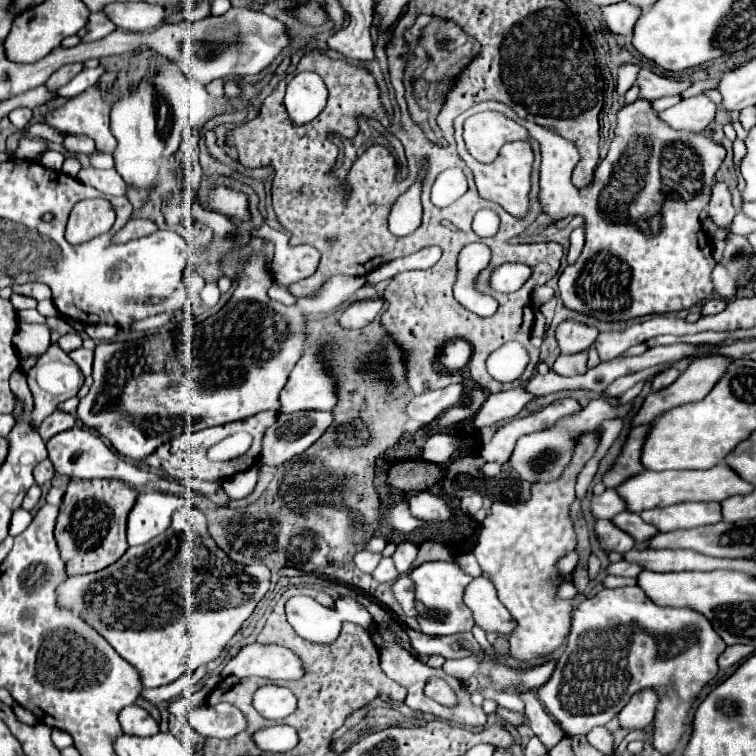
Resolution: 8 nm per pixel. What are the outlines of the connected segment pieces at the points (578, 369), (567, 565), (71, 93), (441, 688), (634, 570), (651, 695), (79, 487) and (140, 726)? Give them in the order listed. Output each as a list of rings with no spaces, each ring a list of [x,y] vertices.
[[[576,353],[576,355],[560,355],[552,367],[554,373],[562,375],[562,377],[570,377],[570,375],[580,375],[586,373],[586,353]]]
[[[574,550],[561,558],[556,566],[562,576],[569,576],[579,561],[578,553]]]
[[[80,71],[66,87],[60,89],[60,95],[62,97],[76,97],[82,91],[86,91],[88,87],[92,87],[100,75],[102,75],[102,71]]]
[[[430,679],[430,683],[426,685],[426,695],[432,697],[434,701],[440,701],[442,705],[454,705],[456,703],[454,691],[442,679]]]
[[[618,561],[618,563],[610,563],[604,573],[606,575],[620,575],[620,577],[636,577],[642,571],[640,565],[630,565],[628,561]]]
[[[646,689],[636,693],[628,705],[618,713],[618,721],[622,729],[646,729],[654,719],[654,707],[656,707],[656,693]]]
[[[74,479],[68,483],[54,529],[68,575],[100,571],[126,553],[126,517],[134,501],[136,491],[116,479]]]
[[[130,705],[120,711],[120,725],[126,735],[138,735],[138,737],[150,737],[158,733],[158,723],[140,707]]]

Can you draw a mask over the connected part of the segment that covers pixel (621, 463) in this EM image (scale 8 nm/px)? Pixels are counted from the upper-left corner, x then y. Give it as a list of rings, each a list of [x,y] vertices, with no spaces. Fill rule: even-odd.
[[[648,425],[630,429],[630,433],[626,437],[626,443],[622,447],[622,453],[616,457],[612,467],[606,473],[602,473],[604,487],[610,487],[610,489],[618,487],[622,481],[626,481],[628,477],[642,471],[640,449],[642,449],[642,441],[644,441],[646,431],[648,431]]]

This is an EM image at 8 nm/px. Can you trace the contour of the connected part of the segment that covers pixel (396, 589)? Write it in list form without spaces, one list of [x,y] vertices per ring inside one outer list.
[[[400,575],[394,585],[392,585],[392,593],[396,597],[396,601],[402,605],[404,613],[410,617],[410,611],[414,609],[414,585],[406,575]]]

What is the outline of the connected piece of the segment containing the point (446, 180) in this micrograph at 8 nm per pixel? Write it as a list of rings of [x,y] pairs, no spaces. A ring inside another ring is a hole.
[[[446,169],[444,173],[440,173],[432,187],[431,201],[436,207],[448,207],[466,189],[468,189],[466,175],[460,169]]]

